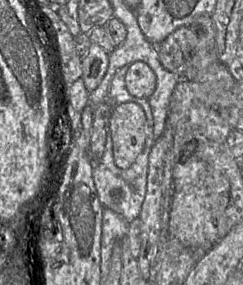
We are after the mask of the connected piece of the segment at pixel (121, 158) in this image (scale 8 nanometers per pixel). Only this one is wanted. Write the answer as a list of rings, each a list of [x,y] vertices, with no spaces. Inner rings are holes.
[[[125,102],[114,106],[108,121],[113,158],[117,167],[130,168],[146,140],[146,115],[140,105]]]

